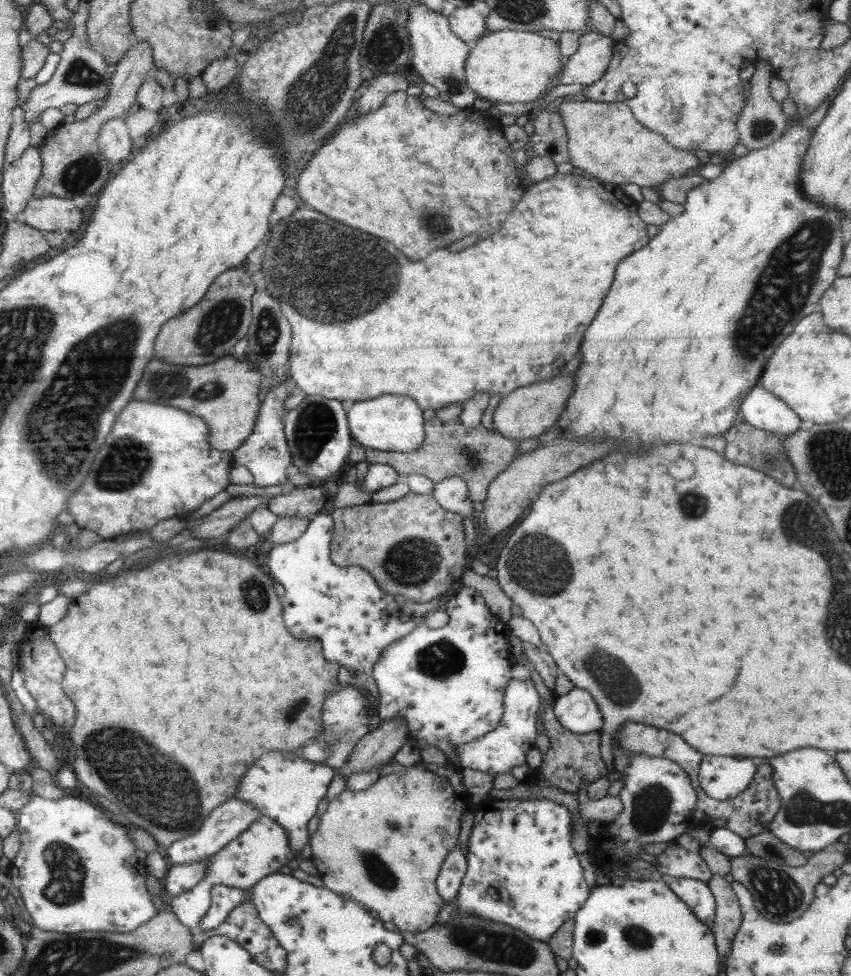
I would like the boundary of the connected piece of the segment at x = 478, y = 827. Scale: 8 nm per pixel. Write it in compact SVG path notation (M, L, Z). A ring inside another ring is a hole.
M488 798L485 802L486 806L484 810L478 815L476 821L474 821L471 835L467 842L467 871L465 872L464 879L456 895L456 898L440 909L436 922L447 922L451 920L456 910L463 912L463 914L475 914L484 920L493 920L494 922L500 922L507 924L524 932L528 936L539 940L540 942L547 943L552 935L559 930L559 928L567 922L568 919L573 919L578 909L584 904L584 901L588 898L589 892L592 889L583 878L583 870L578 861L578 853L571 845L573 834L572 828L572 814L559 804L553 803L546 799L508 799L503 801L502 799Z

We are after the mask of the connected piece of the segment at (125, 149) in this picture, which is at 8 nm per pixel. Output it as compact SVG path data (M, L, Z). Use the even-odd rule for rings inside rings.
M123 117L111 118L102 125L98 137L100 152L110 164L125 159L132 150L132 141Z

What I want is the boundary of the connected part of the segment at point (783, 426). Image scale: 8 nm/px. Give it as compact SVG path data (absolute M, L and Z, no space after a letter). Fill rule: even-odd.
M762 386L753 388L740 407L740 419L756 428L788 436L805 426L796 412Z

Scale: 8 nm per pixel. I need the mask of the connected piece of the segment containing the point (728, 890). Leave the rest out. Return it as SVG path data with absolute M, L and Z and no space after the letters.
M713 874L708 887L715 898L715 919L713 935L719 958L726 958L741 925L742 915L739 900L725 878Z

